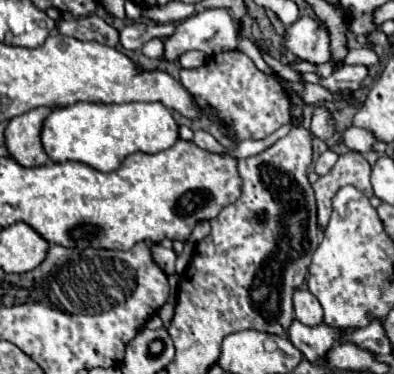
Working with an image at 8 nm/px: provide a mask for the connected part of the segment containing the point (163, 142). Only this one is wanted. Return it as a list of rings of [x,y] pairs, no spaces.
[[[80,101],[68,107],[52,109],[44,121],[42,143],[52,161],[80,161],[98,171],[114,171],[132,153],[160,153],[170,149],[178,135],[178,123],[172,111],[160,101],[154,103],[92,103]]]

